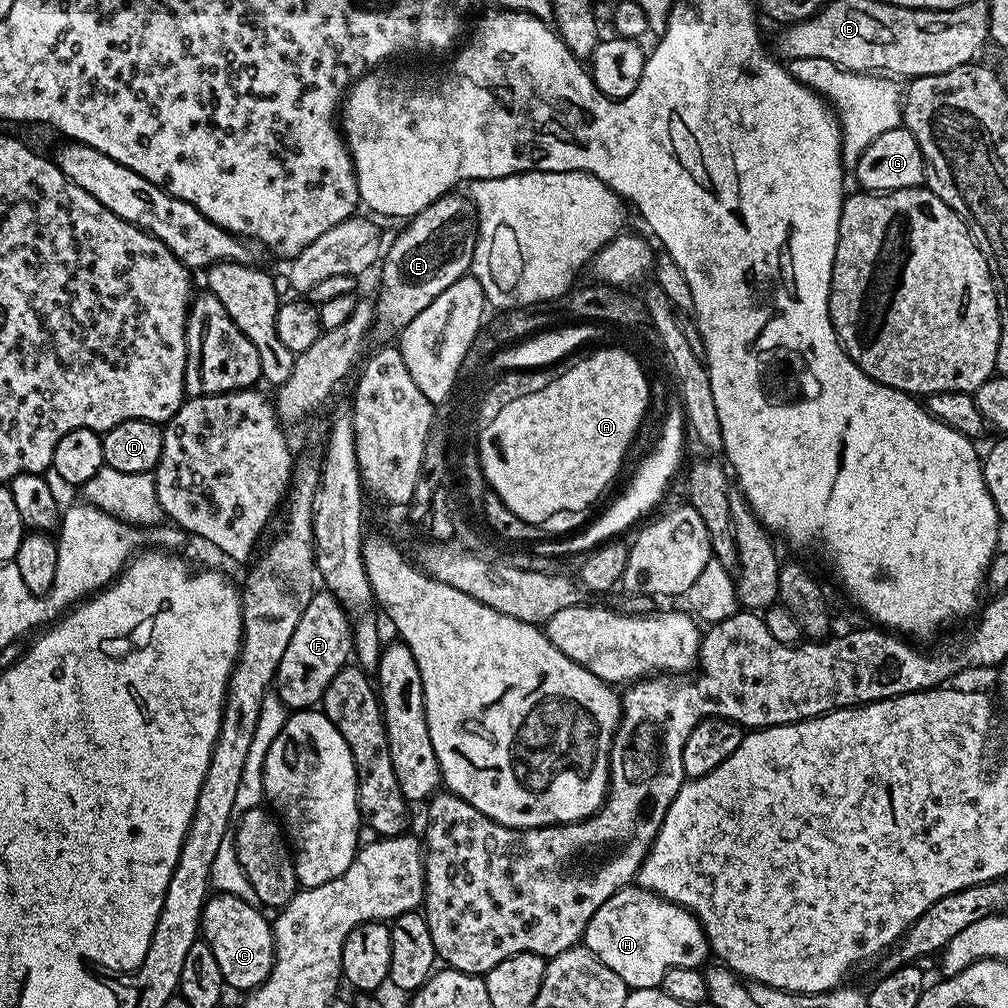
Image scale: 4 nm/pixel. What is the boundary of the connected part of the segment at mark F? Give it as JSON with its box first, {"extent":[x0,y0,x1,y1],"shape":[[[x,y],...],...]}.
{"extent":[275,591,353,710],"shape":[[[317,591],[290,638],[290,646],[286,646],[282,654],[282,662],[278,662],[275,695],[289,710],[308,710],[319,705],[324,699],[326,686],[330,686],[334,674],[349,663],[353,652],[352,625],[348,623],[348,615],[331,592]]]}

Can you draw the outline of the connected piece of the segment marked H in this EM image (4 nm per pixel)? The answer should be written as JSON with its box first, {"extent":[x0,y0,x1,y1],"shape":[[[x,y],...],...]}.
{"extent":[583,886,710,989],"shape":[[[629,886],[619,888],[590,918],[590,922],[584,931],[583,947],[589,948],[598,959],[622,982],[628,984],[629,989],[634,988],[654,988],[660,985],[666,970],[671,968],[700,968],[705,963],[704,959],[709,959],[710,949],[708,939],[704,933],[704,927],[700,925],[700,919],[689,912],[680,904],[675,904],[669,900],[663,900],[658,894],[639,886]]]}

